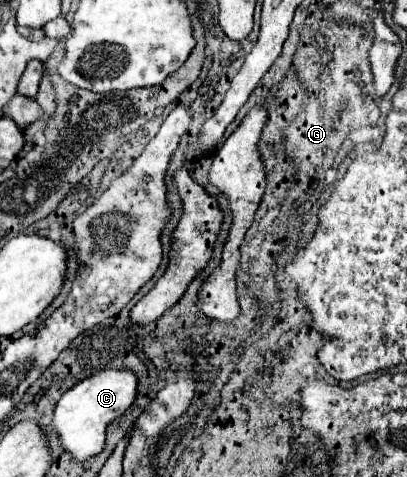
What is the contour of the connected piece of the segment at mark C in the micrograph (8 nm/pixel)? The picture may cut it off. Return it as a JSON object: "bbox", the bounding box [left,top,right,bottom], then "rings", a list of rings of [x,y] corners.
{"bbox":[54,369,138,461],"rings":[[[104,369],[88,379],[78,381],[62,395],[54,409],[54,427],[62,439],[62,447],[78,461],[98,455],[104,449],[106,427],[134,403],[136,393],[138,377],[130,369]]]}

